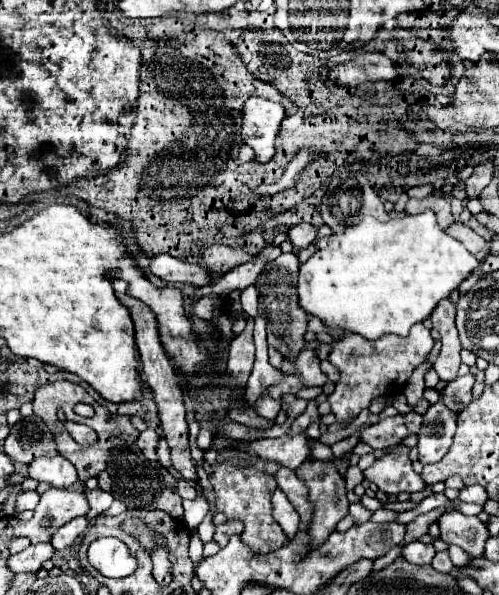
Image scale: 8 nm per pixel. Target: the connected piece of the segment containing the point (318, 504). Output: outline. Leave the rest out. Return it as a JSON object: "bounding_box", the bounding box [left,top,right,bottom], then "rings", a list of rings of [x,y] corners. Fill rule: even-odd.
{"bounding_box":[298,460,348,550],"rings":[[[306,460],[298,470],[298,478],[308,486],[308,500],[312,504],[312,520],[308,524],[308,538],[310,550],[316,550],[328,536],[334,532],[336,524],[348,514],[348,500],[346,500],[346,482],[338,474],[334,462],[320,462],[320,460]]]}

